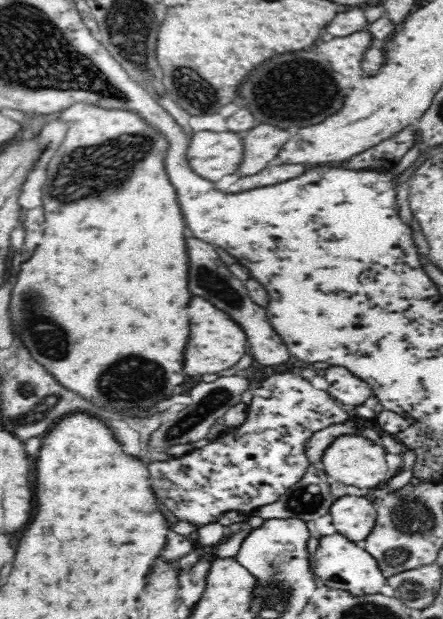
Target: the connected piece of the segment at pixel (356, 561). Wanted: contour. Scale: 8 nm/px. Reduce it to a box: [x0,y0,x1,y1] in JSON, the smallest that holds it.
[311,533,387,595]

